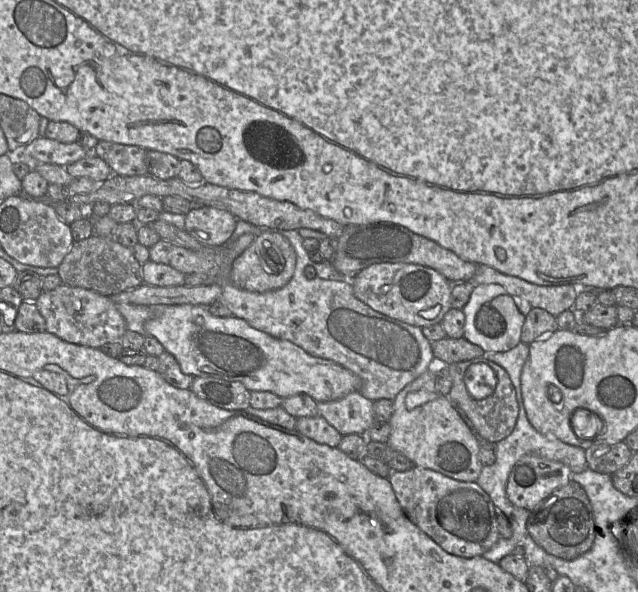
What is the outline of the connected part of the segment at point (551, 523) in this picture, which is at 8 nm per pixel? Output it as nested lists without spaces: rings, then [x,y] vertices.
[[[571,479],[556,489],[540,505],[530,511],[527,532],[548,554],[564,560],[574,560],[592,547],[596,527],[591,503],[584,488]]]

